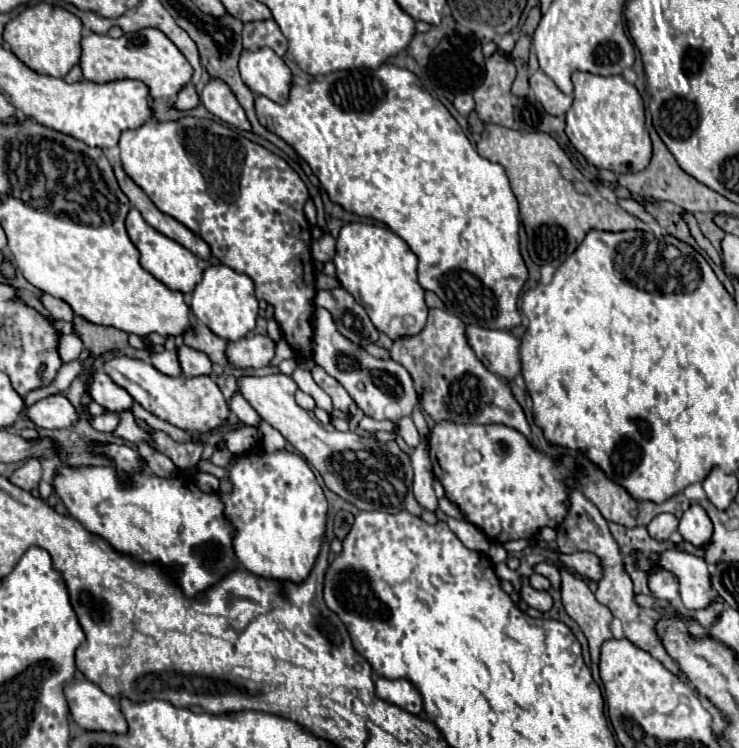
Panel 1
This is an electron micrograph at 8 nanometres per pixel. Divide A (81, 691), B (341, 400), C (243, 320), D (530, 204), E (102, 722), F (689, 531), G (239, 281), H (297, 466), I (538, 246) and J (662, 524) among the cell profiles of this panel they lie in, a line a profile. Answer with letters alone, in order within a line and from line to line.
A E
B
C G
D I
F
H
J

